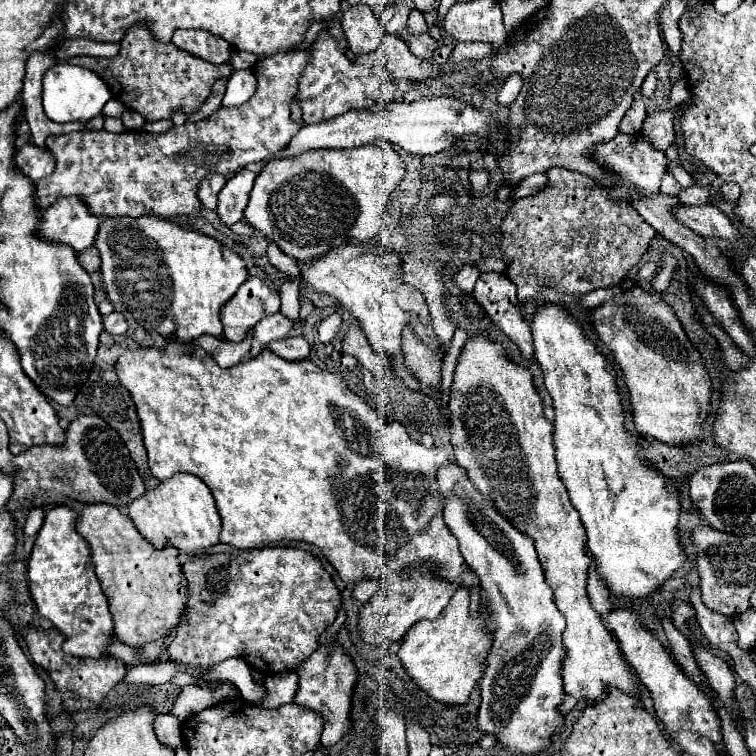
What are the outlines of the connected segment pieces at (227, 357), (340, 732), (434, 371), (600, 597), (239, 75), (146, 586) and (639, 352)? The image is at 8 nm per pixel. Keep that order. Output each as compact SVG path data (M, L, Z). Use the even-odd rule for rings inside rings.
M252 331L248 333L248 339L244 343L232 343L232 341L222 341L216 339L212 335L202 335L200 339L196 339L196 347L202 347L208 355L214 357L214 361L220 367L232 367L236 363L240 363L240 359L250 351L250 343L252 343Z
M338 643L320 647L314 655L310 655L298 669L298 691L294 695L294 703L310 709L314 713L320 713L324 719L324 733L322 733L322 745L330 747L342 741L342 737L352 731L350 711L352 711L352 693L358 679L358 673L354 669L354 663L350 657L340 649Z
M404 331L404 363L410 367L416 377L426 385L438 385L440 369L442 369L442 357L434 351L428 351L428 347L416 343L412 331Z
M586 549L586 553L590 555L590 569L588 569L588 585L586 585L586 589L588 589L588 599L590 599L590 603L592 603L592 607L596 609L596 613L604 619L610 611L612 611L612 607L614 607L614 603L612 601L608 601L610 599L610 591L608 591L608 587L606 587L606 583L604 583L604 579L598 575L598 567L596 567L596 561L594 561L594 557L592 557L592 553Z
M250 69L244 71L234 71L228 87L226 87L226 95L222 99L222 105L232 107L232 105L242 105L246 103L248 97L252 97L252 91L256 91L256 77L252 75Z
M82 505L82 513L78 519L78 533L90 543L92 561L96 565L96 575L110 603L110 615L114 619L114 635L118 637L118 641L130 647L144 647L146 643L168 639L170 633L180 625L188 601L186 579L178 563L180 551L176 551L174 547L166 547L164 551L154 549L134 527L132 519L112 505Z
M634 285L598 305L590 315L590 323L624 373L638 433L672 445L700 439L712 385L700 353L688 341L672 307L654 301L640 285Z

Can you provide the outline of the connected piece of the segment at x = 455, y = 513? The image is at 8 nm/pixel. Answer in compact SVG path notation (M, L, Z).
M456 463L438 469L438 487L440 493L448 497L448 503L444 505L444 521L456 535L466 565L480 577L480 611L484 613L484 631L492 639L490 653L484 661L486 669L480 681L482 699L476 725L482 733L498 735L496 743L512 755L538 755L552 745L552 735L560 735L564 731L566 715L560 713L558 707L564 701L560 669L564 663L562 631L566 621L554 605L554 593L544 579L544 571L532 541L526 539L526 535L514 529L508 519L504 519L496 509L492 509L490 503L484 501L484 497L476 491L476 487L472 487Z

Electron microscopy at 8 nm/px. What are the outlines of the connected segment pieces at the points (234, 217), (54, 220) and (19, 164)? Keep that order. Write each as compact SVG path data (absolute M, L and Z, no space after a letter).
M248 169L238 171L234 177L230 177L230 181L224 185L224 189L218 195L218 207L216 213L220 217L220 221L230 227L236 221L242 219L244 209L248 205L248 197L250 197L250 189L254 185L254 173Z
M60 199L56 207L42 213L36 225L36 235L50 243L68 245L76 253L94 245L100 221L84 211L80 199Z
M26 143L16 155L14 155L16 169L26 175L30 181L40 181L48 177L54 171L54 159L48 149L40 149L34 143Z

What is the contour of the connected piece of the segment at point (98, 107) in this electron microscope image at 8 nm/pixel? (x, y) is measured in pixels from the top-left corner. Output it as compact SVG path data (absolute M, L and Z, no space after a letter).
M56 63L44 73L42 79L42 105L44 113L56 123L70 123L70 121L90 121L102 113L106 101L110 101L112 93L106 83L94 73L84 67L76 67L70 63Z

